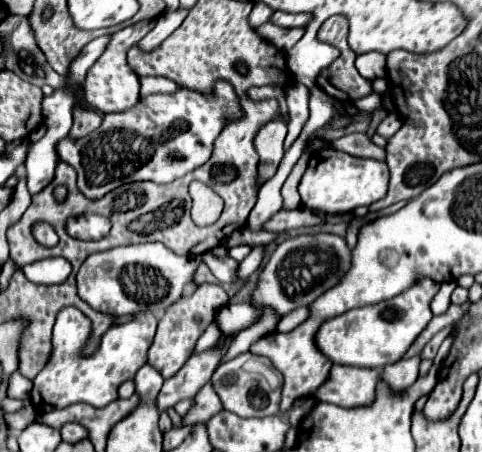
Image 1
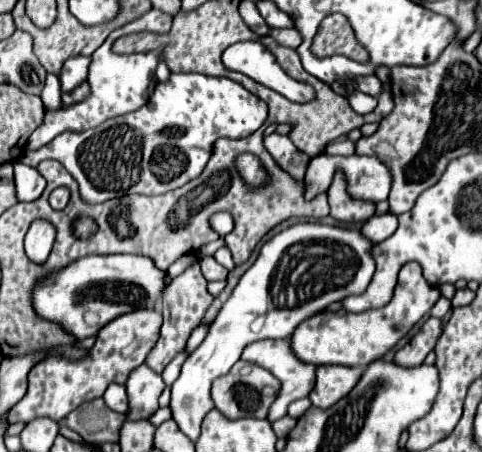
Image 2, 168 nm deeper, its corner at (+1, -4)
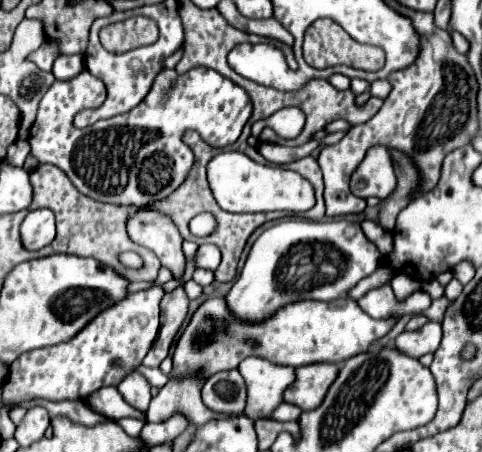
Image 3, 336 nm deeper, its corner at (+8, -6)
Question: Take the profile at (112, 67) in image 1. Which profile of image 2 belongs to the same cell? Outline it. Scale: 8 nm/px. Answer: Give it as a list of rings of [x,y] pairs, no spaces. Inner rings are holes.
[[[153,8],[143,18],[137,18],[135,22],[129,22],[127,26],[111,32],[109,38],[91,56],[91,66],[89,66],[89,76],[87,76],[87,82],[89,82],[89,88],[91,88],[89,96],[79,104],[71,104],[71,106],[65,106],[65,108],[57,111],[46,110],[43,124],[29,136],[27,150],[37,150],[63,132],[71,132],[71,130],[73,132],[85,132],[89,128],[103,124],[109,118],[135,112],[137,108],[147,104],[147,98],[151,96],[151,90],[155,86],[155,68],[159,64],[159,52],[119,56],[111,50],[111,46],[119,36],[135,34],[135,26],[147,26],[149,32],[163,34],[171,28],[171,22],[173,22],[173,18],[169,14],[163,14],[161,10]]]

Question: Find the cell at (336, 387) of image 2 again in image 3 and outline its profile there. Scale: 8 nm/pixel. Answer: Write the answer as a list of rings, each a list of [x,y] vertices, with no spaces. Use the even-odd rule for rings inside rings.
[[[308,364],[296,368],[296,380],[284,390],[284,402],[296,404],[302,410],[314,410],[322,404],[328,388],[336,380],[338,364]]]

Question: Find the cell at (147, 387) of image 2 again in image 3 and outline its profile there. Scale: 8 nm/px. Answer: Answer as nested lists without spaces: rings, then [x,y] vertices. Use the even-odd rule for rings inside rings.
[[[132,372],[130,376],[126,376],[126,380],[122,380],[118,384],[118,392],[124,396],[124,400],[134,406],[136,410],[142,410],[146,412],[148,406],[150,406],[150,400],[152,400],[152,394],[150,394],[150,384],[138,374],[138,372]]]

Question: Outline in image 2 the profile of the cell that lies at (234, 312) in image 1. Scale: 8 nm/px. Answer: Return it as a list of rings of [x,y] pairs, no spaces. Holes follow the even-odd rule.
[[[205,322],[205,324],[201,324],[201,326],[197,326],[197,328],[193,330],[193,334],[191,334],[191,338],[189,338],[187,346],[185,346],[189,352],[191,352],[191,350],[195,350],[195,346],[199,346],[199,342],[203,342],[203,338],[207,336],[209,326],[211,326],[211,324],[207,324],[207,322]]]

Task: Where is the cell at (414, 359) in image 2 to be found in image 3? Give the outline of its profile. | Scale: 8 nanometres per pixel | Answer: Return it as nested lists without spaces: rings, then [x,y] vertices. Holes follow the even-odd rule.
[[[426,322],[416,332],[402,332],[396,338],[396,348],[408,356],[420,358],[428,352],[436,352],[442,340],[442,324],[440,322]]]

